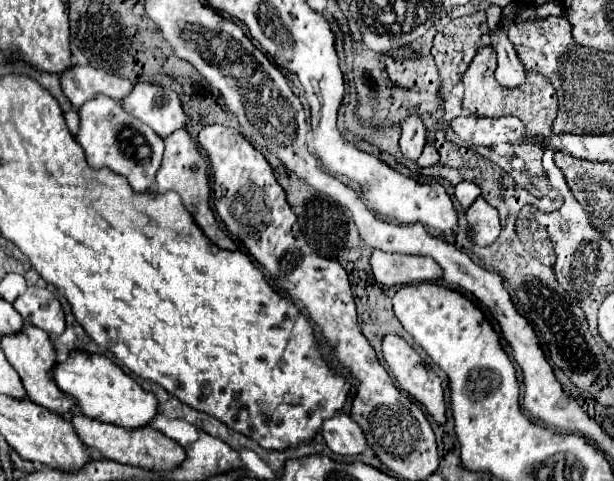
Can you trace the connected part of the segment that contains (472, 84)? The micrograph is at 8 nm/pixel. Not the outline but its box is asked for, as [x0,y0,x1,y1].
[463,46,557,136]

